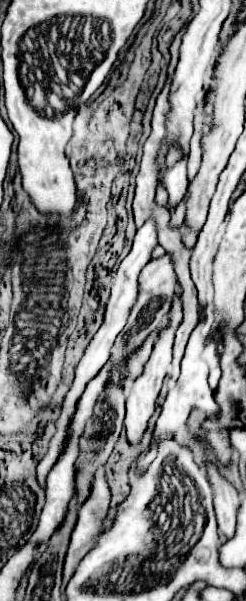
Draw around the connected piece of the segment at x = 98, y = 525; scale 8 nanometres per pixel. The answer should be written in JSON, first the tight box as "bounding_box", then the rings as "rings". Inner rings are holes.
{"bounding_box":[62,470,110,584],"rings":[[[98,470],[94,474],[94,490],[90,492],[90,498],[82,502],[82,510],[78,510],[78,522],[74,524],[72,536],[70,536],[70,546],[64,558],[64,568],[62,568],[62,584],[72,578],[78,562],[86,556],[86,550],[94,546],[98,534],[102,532],[102,522],[106,520],[110,506],[110,488],[104,476],[104,470]]]}

